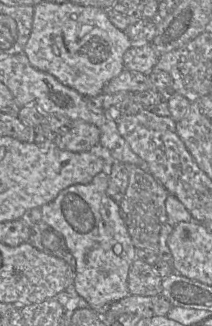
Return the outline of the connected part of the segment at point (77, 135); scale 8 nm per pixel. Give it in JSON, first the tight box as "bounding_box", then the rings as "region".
{"bounding_box":[56,120,100,153],"region":[[[77,120],[69,132],[56,140],[57,146],[66,151],[80,153],[99,151],[100,131],[90,123]]]}

